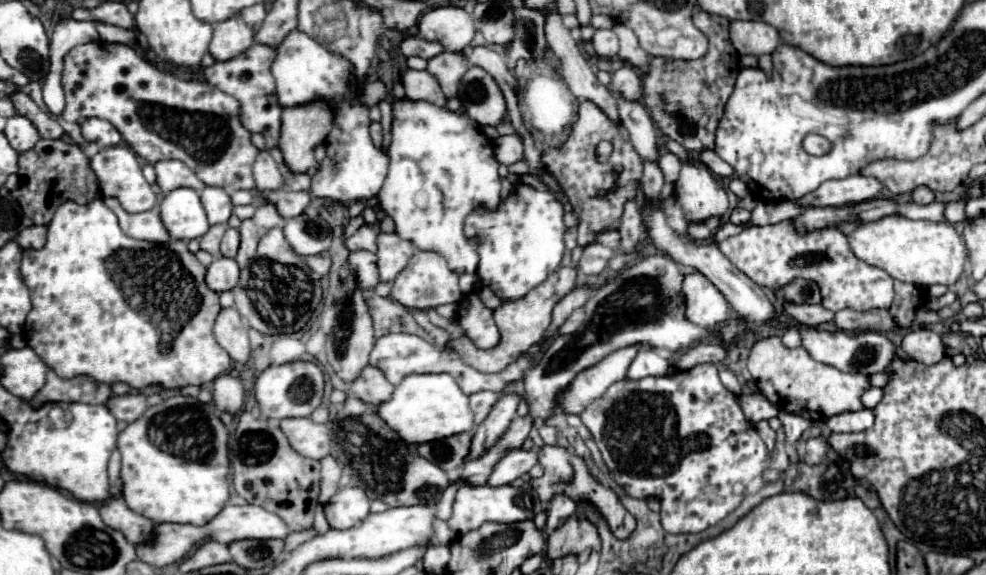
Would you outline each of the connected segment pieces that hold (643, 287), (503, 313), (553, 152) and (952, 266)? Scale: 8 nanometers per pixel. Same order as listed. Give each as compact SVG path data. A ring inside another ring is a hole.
M652 255L632 267L622 269L614 279L600 287L584 307L586 321L582 323L580 331L576 331L574 335L556 337L542 355L542 359L524 377L524 397L528 399L530 415L516 417L504 439L500 439L500 443L496 443L496 447L492 447L488 455L476 459L476 463L464 463L460 475L466 477L468 483L486 483L492 467L496 465L496 459L500 459L500 455L504 455L508 447L520 447L538 417L548 419L556 413L558 391L562 391L582 369L596 365L612 351L630 345L642 345L678 353L702 339L712 337L716 331L712 331L710 327L702 329L686 319L682 279L684 275L680 275L678 265L668 255Z
M560 267L544 283L540 283L540 287L534 287L528 295L524 295L516 301L504 301L498 309L494 309L494 321L500 331L500 343L496 347L478 349L478 347L474 347L474 343L466 335L462 335L458 339L450 339L448 349L480 373L502 371L508 363L512 363L512 359L518 359L524 351L528 351L528 347L532 343L542 339L544 331L548 329L550 317L552 317L552 307L574 287L576 287L576 269L574 267Z
M580 101L578 121L572 127L572 133L560 147L550 147L542 153L542 165L552 173L568 197L574 215L578 217L578 245L584 247L596 239L598 233L620 227L620 217L624 203L636 197L636 189L642 179L642 159L634 151L628 131L622 123L610 121L610 117L592 101ZM610 141L614 145L612 157L606 163L596 161L596 143Z
M888 215L856 227L848 239L858 259L884 269L898 281L918 287L928 287L934 283L954 285L968 261L966 245L948 221L912 221L902 215Z

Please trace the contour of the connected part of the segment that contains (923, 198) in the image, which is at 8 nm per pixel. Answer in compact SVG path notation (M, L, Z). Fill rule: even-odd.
M916 187L912 191L912 201L920 203L920 205L928 205L928 203L934 201L934 193L928 187Z

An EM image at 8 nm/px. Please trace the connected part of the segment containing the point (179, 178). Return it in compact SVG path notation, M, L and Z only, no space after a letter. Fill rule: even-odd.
M158 161L154 169L156 169L156 183L162 189L162 193L170 193L178 187L190 187L196 191L202 191L206 187L204 183L200 183L200 179L196 179L194 171L180 161Z

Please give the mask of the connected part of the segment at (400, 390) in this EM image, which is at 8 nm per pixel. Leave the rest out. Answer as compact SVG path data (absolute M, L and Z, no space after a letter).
M408 375L396 389L388 403L378 407L378 415L404 439L406 443L428 443L436 439L446 439L456 433L472 431L476 427L474 413L468 405L468 395L458 387L458 383L448 375Z

